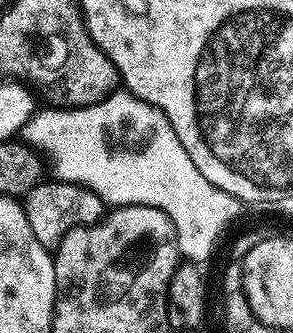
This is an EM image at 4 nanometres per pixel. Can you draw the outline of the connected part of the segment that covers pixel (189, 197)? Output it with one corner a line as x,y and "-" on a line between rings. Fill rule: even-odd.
117,88
108,97
89,106
71,108
37,109
32,119
24,125
23,141
29,146
42,151
56,168
55,177
61,182
72,182
76,186
84,186
94,193
109,207
117,206
149,206
158,208
172,221
176,233
176,249
187,261
198,264
198,254
206,252
206,238
215,238
214,226
220,226
230,210
236,210
238,199
234,196
224,198
222,188
210,184
198,168
194,168
194,160
182,148
182,140
178,140
178,132
166,120
166,116
156,106
138,100
129,90

